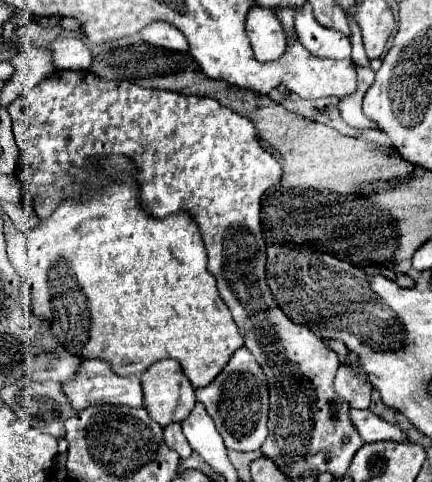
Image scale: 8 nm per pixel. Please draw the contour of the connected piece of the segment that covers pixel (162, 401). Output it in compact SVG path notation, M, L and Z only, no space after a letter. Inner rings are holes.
M163 359L155 365L151 365L143 375L141 375L141 385L145 393L145 409L149 411L151 419L155 419L161 427L183 421L189 413L191 407L195 405L195 393L189 383L189 379L183 375L183 369L175 359Z

